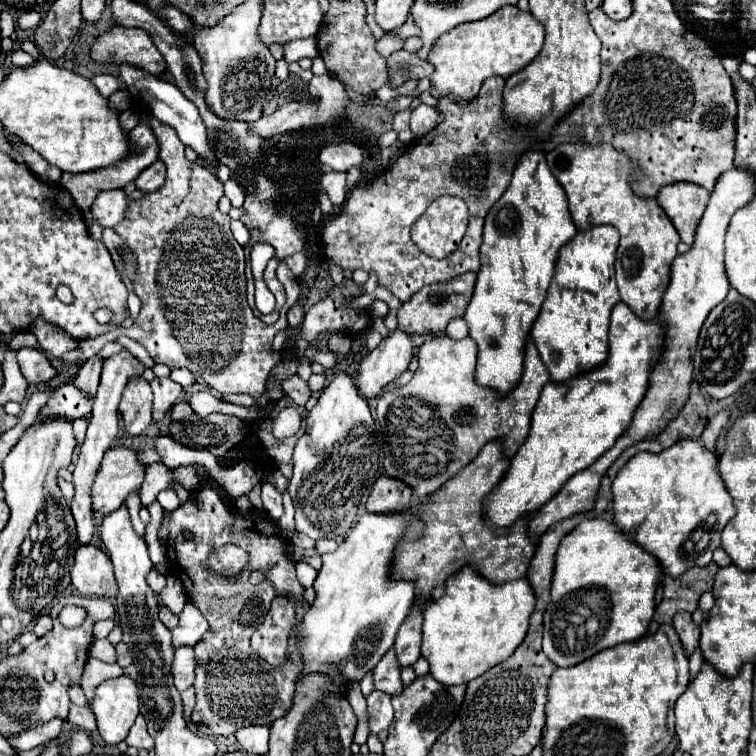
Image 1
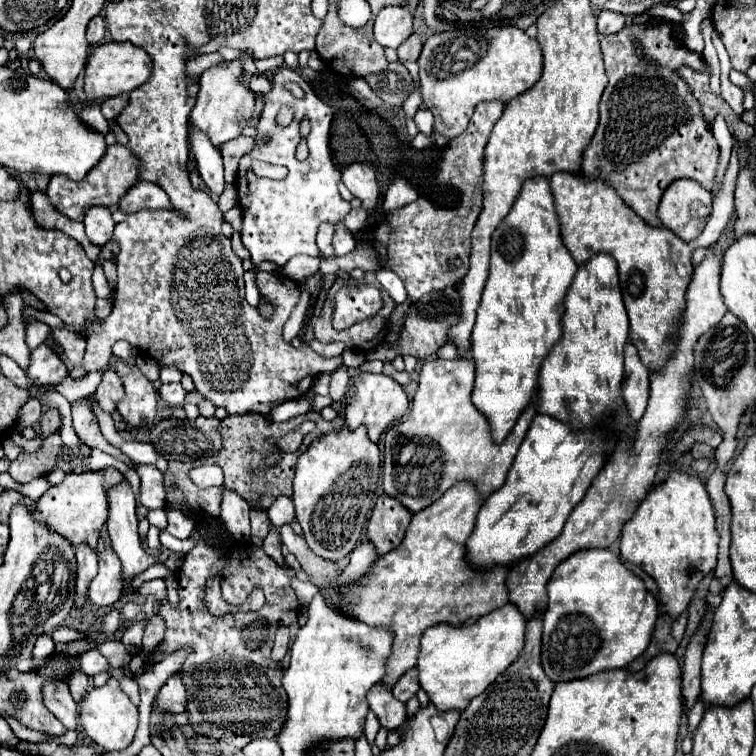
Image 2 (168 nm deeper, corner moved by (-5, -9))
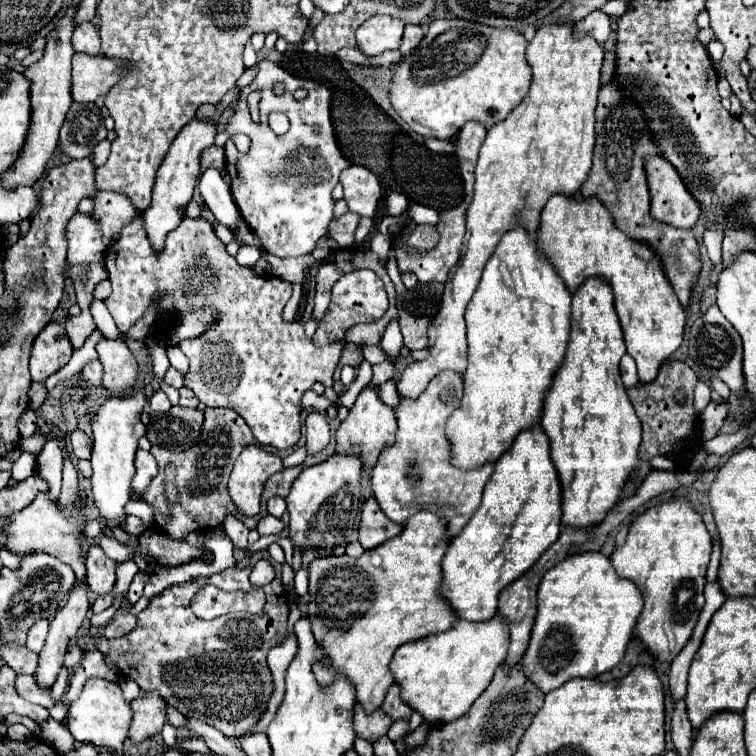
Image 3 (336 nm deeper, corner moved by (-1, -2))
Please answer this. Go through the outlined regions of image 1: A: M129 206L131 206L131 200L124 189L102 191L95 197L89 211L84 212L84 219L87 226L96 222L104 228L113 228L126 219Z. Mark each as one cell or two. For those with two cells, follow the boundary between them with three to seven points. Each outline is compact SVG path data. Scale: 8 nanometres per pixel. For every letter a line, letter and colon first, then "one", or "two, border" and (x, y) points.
A: one

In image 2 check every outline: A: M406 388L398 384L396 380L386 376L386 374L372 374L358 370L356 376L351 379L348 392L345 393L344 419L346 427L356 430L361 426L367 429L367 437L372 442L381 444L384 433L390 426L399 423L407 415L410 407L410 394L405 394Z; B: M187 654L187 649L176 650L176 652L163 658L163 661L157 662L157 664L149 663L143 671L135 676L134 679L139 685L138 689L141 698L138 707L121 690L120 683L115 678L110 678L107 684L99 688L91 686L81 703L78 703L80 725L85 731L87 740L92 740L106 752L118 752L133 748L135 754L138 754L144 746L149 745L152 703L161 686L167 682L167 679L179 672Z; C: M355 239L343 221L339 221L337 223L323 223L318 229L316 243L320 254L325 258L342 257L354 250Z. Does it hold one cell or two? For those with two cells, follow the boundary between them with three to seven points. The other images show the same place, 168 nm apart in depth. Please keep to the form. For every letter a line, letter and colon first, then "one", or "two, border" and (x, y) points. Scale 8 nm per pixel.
A: one
B: two, border (138, 707), (137, 727), (128, 747)
C: two, border (334, 223), (331, 238), (334, 255)

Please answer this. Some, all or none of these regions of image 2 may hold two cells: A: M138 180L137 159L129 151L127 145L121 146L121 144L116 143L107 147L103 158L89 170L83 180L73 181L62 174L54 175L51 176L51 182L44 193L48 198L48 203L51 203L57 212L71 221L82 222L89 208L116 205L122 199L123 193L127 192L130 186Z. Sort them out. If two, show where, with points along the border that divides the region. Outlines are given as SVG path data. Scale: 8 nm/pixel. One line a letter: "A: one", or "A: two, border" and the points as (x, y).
A: one

